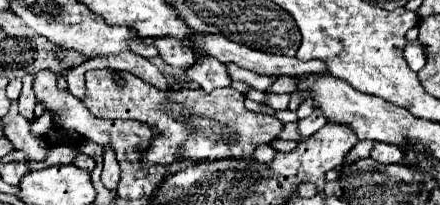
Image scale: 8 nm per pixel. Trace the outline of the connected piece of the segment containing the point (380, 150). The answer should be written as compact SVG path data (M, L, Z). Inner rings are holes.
M379 142L379 144L375 144L371 158L377 162L383 162L383 164L401 164L405 160L405 154L401 148L397 148L393 144L381 144Z

